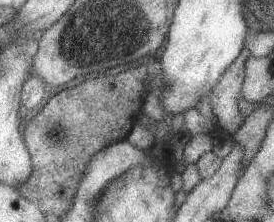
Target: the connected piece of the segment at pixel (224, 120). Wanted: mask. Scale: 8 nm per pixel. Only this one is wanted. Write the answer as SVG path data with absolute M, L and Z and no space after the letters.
M245 48L239 59L227 70L212 93L213 105L219 122L232 135L245 123L240 108L244 85L248 76L248 61L253 57L251 49Z

